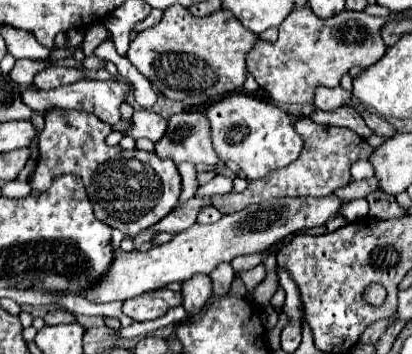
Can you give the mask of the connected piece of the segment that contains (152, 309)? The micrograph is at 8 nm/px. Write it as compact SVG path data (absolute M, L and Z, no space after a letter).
M161 288L157 292L149 292L145 296L125 300L123 302L123 312L127 316L131 316L133 320L143 322L143 320L153 320L153 318L163 316L169 308L181 306L181 302L183 302L183 296L179 292Z

